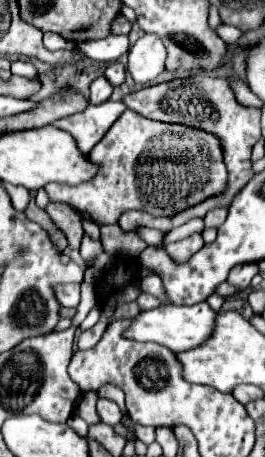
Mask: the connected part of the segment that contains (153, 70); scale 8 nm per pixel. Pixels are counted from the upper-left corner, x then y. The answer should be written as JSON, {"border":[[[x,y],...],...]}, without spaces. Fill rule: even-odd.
{"border":[[[145,34],[129,52],[127,70],[135,82],[147,84],[165,70],[165,48],[157,36]]]}

